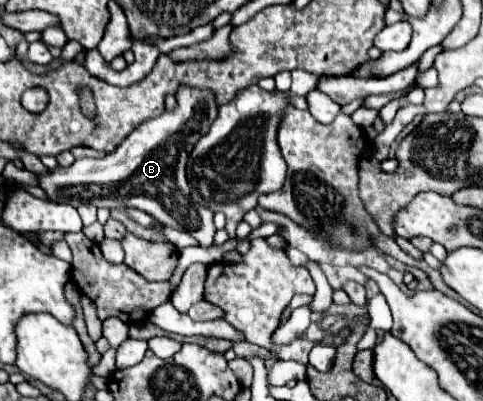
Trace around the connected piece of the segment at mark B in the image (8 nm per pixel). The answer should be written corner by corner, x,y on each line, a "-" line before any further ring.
180,88
176,94
178,106
174,112
164,112
140,124
116,150
102,158
80,158
68,168
56,168
46,176
40,176
42,190
54,200
74,208
92,204
98,208
138,208
156,218
160,224
188,232
202,248
210,248
214,240
212,212
198,206
190,198
190,186
186,180
186,138
192,134
202,136
210,130
218,104
212,92
198,88

